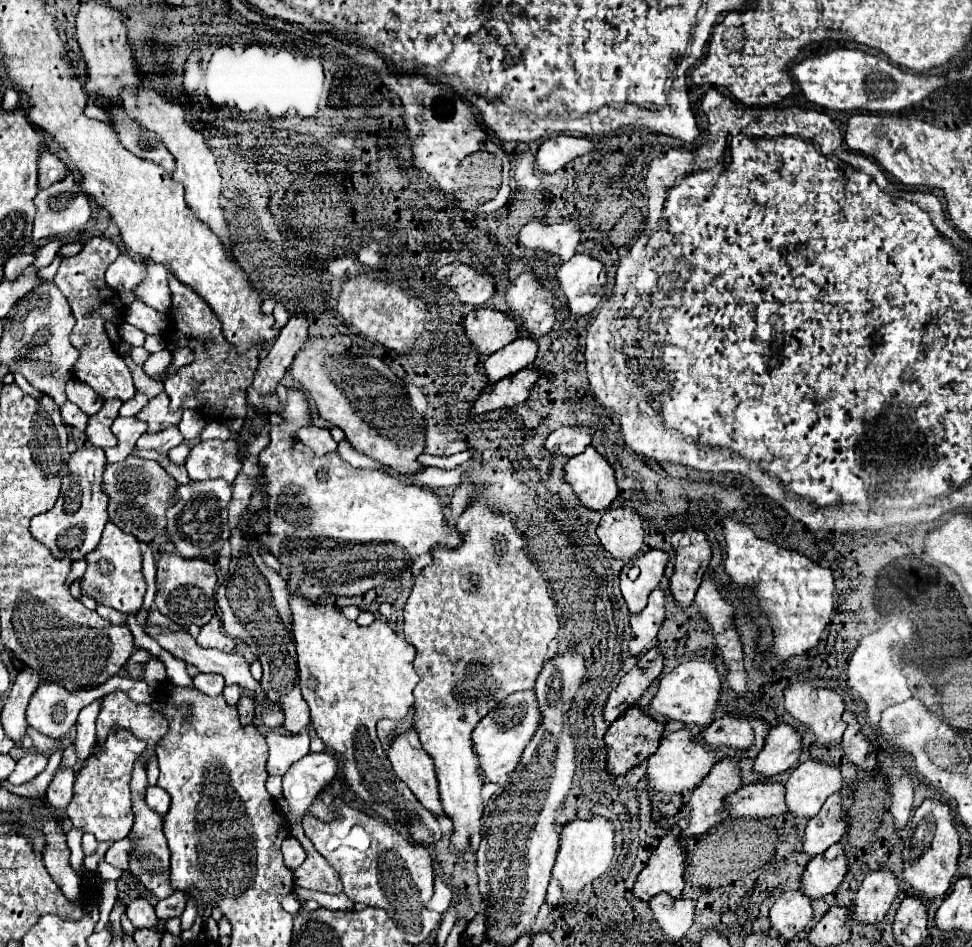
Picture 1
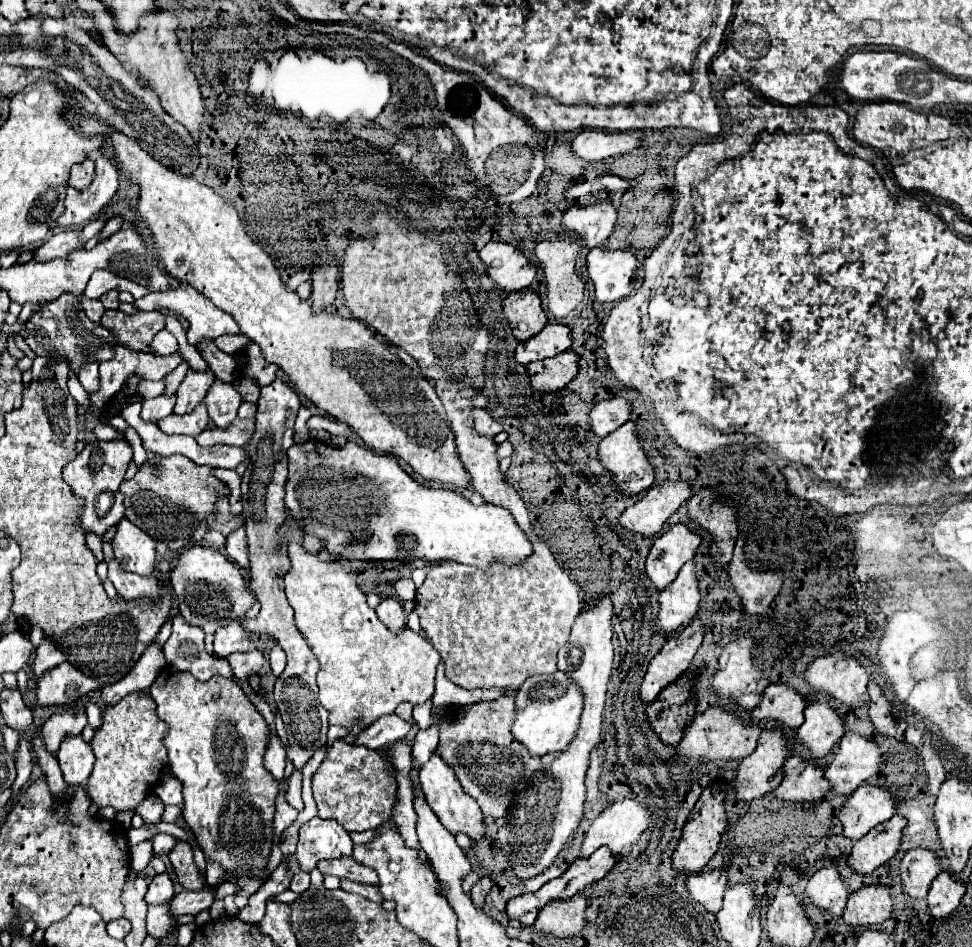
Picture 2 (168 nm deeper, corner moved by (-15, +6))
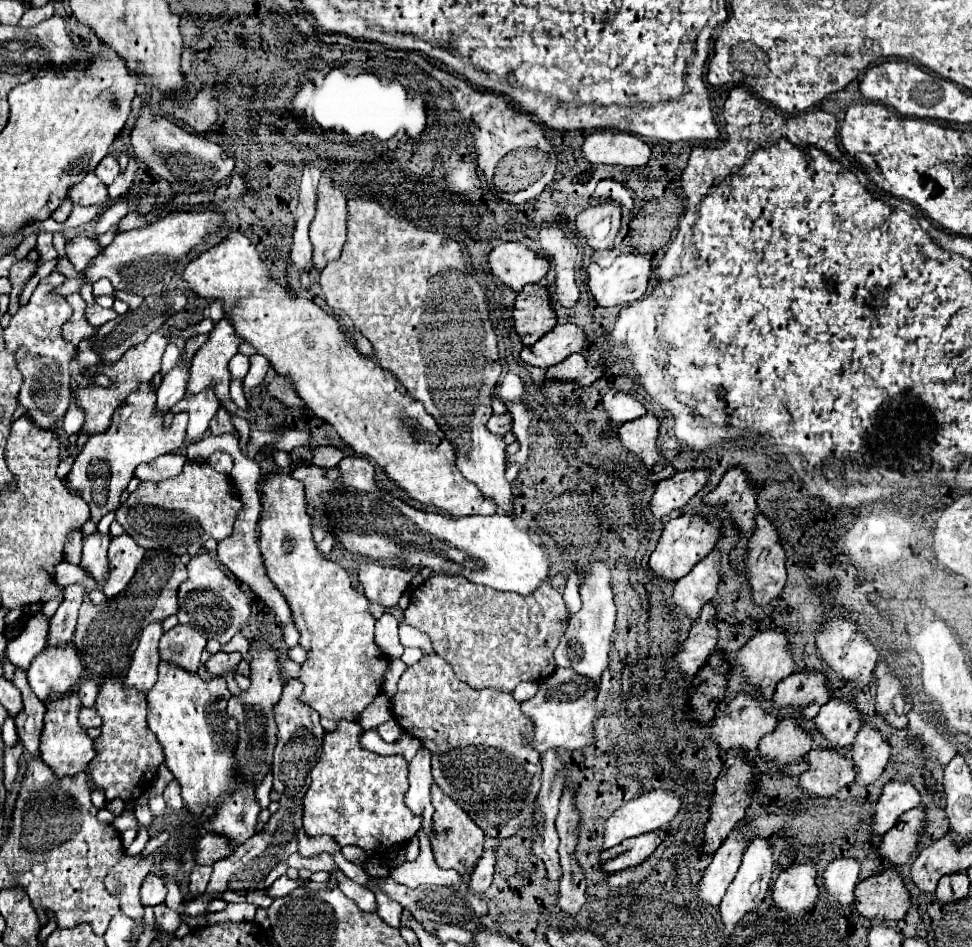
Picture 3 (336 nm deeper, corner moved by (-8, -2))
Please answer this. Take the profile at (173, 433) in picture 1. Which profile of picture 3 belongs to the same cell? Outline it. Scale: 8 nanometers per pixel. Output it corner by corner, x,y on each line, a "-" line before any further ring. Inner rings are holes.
206,388
206,390
198,392
198,394
186,394
176,406
170,408
170,414
166,416
164,426
168,428
168,424
172,422
172,414
186,410
190,414
186,438
188,440
196,440
196,438
202,438
204,436
204,432
208,430
210,420
216,416
218,408
220,408
220,402
214,396
214,390
212,388

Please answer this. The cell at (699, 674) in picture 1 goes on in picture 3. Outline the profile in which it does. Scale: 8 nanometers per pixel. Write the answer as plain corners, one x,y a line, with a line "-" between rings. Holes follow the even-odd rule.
782,628
756,634
738,652
738,660
744,668
744,678
752,684
756,684
756,680
766,680
766,694
762,694
764,698
770,698
776,684
796,670
790,640

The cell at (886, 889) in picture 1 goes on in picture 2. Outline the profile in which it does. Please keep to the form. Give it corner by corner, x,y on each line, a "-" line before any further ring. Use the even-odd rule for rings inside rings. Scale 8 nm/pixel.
913,848
905,852
899,864
899,876
907,898
925,898
931,880
939,874
937,858
931,850

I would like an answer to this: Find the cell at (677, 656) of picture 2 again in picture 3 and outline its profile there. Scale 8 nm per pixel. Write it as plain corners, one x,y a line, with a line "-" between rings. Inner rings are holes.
708,602
702,608
702,616
690,630
688,640
682,644
676,654
676,662
682,668
684,676
694,676
700,668
706,666
712,650
718,642
718,626
716,626
716,608

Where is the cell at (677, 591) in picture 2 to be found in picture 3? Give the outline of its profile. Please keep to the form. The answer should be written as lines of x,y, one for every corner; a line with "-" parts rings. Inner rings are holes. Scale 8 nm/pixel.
710,552
700,564
696,564
684,578
676,582
674,588
674,602
686,610
686,614
696,620
700,610
712,596
718,592
720,584
720,556
722,552

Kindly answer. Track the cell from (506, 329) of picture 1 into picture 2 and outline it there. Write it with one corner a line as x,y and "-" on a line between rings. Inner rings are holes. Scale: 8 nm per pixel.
531,290
507,294
507,298
501,302
501,306
503,306
505,318
511,324
513,336
521,342
539,334
543,330
543,326
547,324
547,316
541,308
541,300

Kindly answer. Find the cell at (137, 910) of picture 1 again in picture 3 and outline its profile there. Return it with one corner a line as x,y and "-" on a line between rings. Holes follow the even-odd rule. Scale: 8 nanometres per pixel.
150,874
144,878
144,884
140,886
140,898
144,906
156,906
160,902
164,902
166,898
166,884
160,876

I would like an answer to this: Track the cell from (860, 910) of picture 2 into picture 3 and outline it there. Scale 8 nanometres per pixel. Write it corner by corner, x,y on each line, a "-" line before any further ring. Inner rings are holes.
896,868
872,874
856,888
856,908
866,918
900,920
912,904
910,892

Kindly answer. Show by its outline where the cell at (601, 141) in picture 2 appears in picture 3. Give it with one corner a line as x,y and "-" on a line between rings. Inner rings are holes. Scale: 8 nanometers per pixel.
594,132
586,138
582,152
592,164
620,164
620,166
644,166
652,148
638,136
628,132

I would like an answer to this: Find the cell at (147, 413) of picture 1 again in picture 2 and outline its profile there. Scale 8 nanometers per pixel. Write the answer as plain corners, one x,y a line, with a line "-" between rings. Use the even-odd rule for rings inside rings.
189,370
185,380
181,382
175,398
177,398
177,404
175,404
175,414
187,414
191,412
199,400
205,398
207,394
207,388
213,384
215,376
211,370
207,372
195,372
195,370

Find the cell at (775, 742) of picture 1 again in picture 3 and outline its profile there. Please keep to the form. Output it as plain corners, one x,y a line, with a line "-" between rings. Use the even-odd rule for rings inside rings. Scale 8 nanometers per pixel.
832,698
820,708
816,726
824,734
824,738
832,742
832,746
844,748
854,742
858,730
864,726
864,720
862,712
850,700

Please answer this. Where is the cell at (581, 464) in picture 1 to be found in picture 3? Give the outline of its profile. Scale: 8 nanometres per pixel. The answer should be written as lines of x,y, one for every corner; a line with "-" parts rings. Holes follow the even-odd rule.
646,414
622,424
618,432
618,438
622,440
624,448
634,452
648,468
654,468
654,482
676,474
674,466
662,456
662,452
656,450
658,428
658,418
654,414

